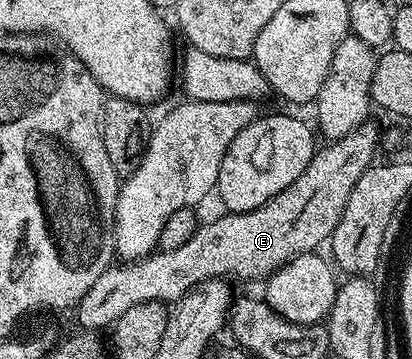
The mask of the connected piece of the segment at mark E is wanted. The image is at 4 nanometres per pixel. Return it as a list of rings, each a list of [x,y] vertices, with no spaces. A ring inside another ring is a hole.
[[[365,122],[357,126],[357,130],[353,130],[345,138],[324,143],[324,148],[322,145],[311,155],[309,166],[305,166],[301,178],[285,186],[281,194],[269,198],[269,202],[265,202],[260,208],[248,212],[227,212],[216,220],[209,221],[208,224],[207,221],[200,223],[193,238],[189,238],[185,246],[177,246],[177,250],[168,252],[156,250],[142,260],[119,262],[106,268],[101,278],[93,282],[85,298],[81,298],[78,302],[77,313],[79,312],[80,324],[78,327],[83,330],[110,329],[115,319],[125,314],[125,310],[129,310],[129,306],[154,300],[177,301],[193,286],[206,280],[230,278],[232,281],[259,279],[262,281],[293,258],[303,256],[307,252],[315,252],[318,244],[326,245],[345,210],[345,202],[349,202],[349,194],[353,194],[353,186],[357,186],[361,174],[365,174],[367,169],[376,163],[375,150],[378,151],[381,146],[381,128],[371,123]]]

